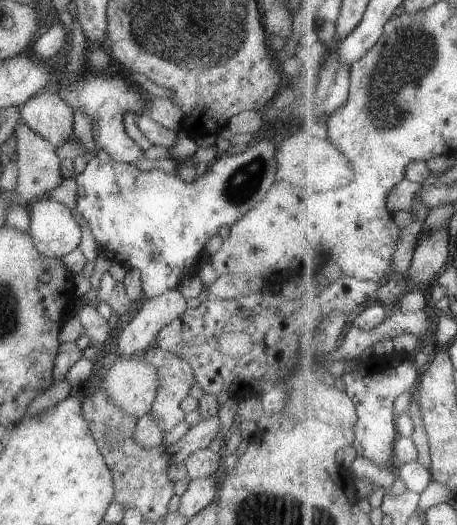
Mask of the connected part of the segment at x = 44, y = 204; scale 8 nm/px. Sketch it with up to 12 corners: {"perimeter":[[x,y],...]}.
{"perimeter":[[48,195],[29,203],[28,234],[40,254],[77,248],[73,211]]}

